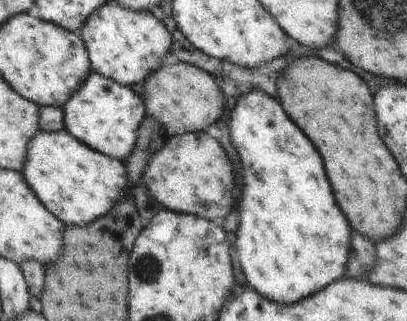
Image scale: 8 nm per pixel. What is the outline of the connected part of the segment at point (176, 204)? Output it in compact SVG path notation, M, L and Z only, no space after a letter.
M196 131L168 136L163 147L149 157L141 183L161 207L212 221L231 211L235 171L223 147L206 132Z

